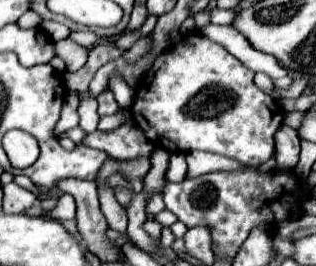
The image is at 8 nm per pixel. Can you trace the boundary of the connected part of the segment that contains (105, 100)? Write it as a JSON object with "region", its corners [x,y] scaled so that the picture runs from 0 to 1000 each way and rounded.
{"region":[[[332,338],[332,346],[320,346],[320,353],[307,361],[307,383],[313,383],[313,406],[332,406],[332,414],[345,414],[351,429],[377,414],[377,398],[364,391],[364,368],[358,368],[358,346],[351,346],[351,338]]]}

